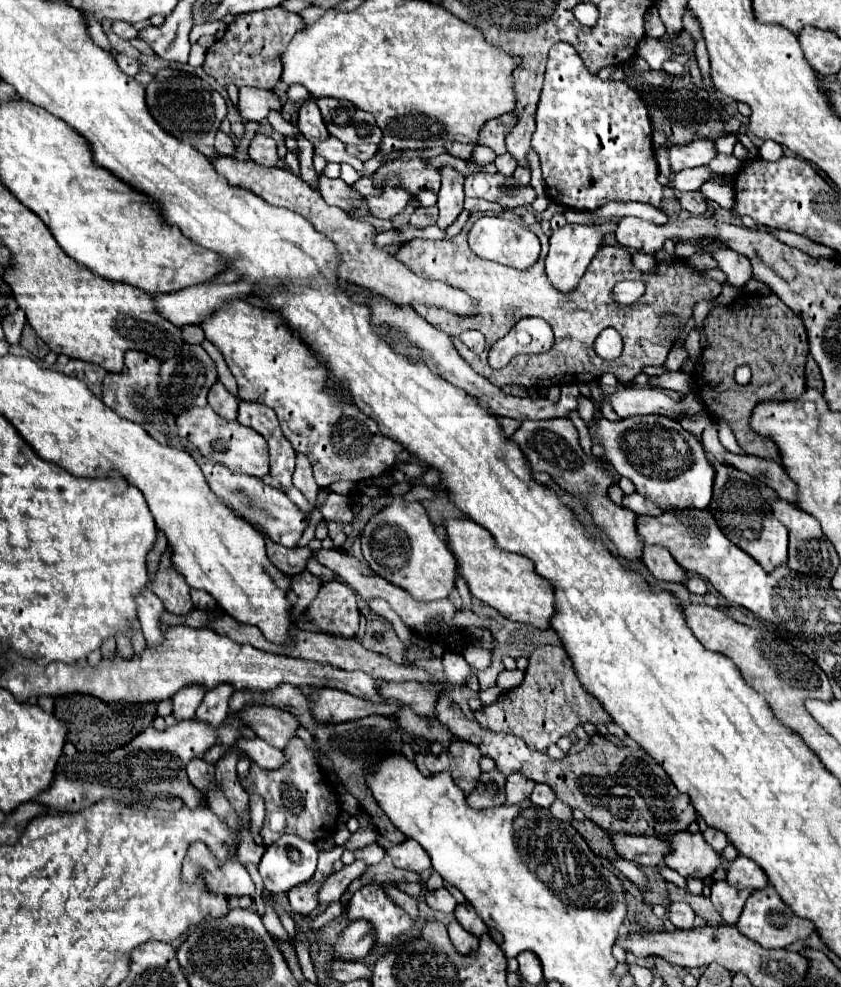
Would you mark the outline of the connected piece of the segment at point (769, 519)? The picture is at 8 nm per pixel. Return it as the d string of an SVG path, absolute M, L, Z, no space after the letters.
M711 455L707 457L717 471L709 511L713 513L725 537L739 549L749 553L755 561L759 561L765 571L771 571L773 567L787 563L787 527L781 521L777 521L769 505L773 499L777 499L777 493L761 479L751 477L749 473L739 471L731 465L721 465Z

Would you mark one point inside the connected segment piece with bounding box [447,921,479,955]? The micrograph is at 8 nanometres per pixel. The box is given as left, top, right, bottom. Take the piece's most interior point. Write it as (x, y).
(465, 943)

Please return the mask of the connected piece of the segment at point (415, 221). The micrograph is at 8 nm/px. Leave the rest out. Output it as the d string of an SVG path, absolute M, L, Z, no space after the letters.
M417 207L409 219L409 225L427 227L427 225L435 223L435 217L437 217L437 207Z

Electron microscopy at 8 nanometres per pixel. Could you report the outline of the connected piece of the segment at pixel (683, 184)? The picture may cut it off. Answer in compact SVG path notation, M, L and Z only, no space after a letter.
M693 167L693 169L683 169L673 175L669 187L677 191L695 191L699 189L705 181L709 181L713 173L707 167Z

